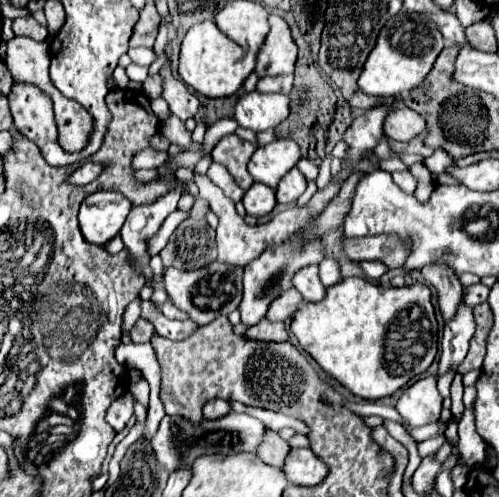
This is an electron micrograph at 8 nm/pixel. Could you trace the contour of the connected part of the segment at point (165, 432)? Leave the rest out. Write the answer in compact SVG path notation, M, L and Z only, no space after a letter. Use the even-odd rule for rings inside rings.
M230 412L218 420L200 420L192 422L182 416L164 416L160 422L158 432L150 440L156 462L168 470L170 474L178 468L188 468L192 462L202 454L238 454L238 452L256 452L256 446L260 444L264 424L248 414L236 414Z

